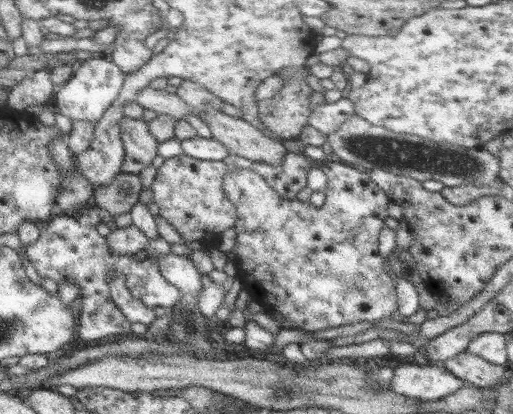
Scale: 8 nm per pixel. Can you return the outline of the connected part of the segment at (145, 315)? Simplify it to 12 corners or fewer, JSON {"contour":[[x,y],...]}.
{"contour":[[122,274],[107,282],[113,305],[130,323],[148,326],[152,308],[133,299]]}

